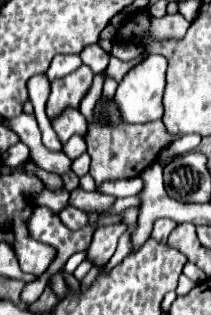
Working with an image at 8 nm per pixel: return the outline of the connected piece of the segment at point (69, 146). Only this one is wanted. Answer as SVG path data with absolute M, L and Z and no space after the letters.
M72 136L66 144L64 144L64 148L62 148L62 152L70 158L70 160L76 160L78 156L82 156L84 152L86 152L86 142L84 142L84 138L82 136Z

